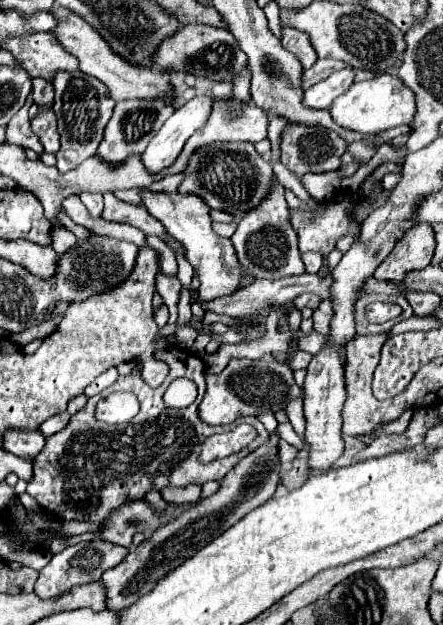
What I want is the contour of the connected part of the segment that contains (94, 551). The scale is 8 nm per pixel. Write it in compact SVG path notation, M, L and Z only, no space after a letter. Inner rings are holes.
M90 540L90 542L78 542L74 546L68 546L66 550L54 554L50 558L50 562L40 570L40 576L34 584L34 592L40 596L40 598L56 598L60 594L64 594L68 588L72 586L78 586L78 584L88 584L88 582L96 582L100 580L100 576L118 566L126 556L128 556L128 548L124 546L116 546L112 542L106 542L106 540Z

